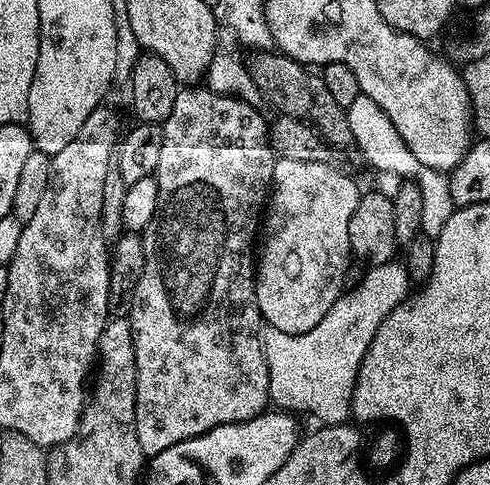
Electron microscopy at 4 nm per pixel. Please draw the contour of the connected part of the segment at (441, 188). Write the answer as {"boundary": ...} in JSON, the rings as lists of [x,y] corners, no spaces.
{"boundary":[[[360,95],[345,110],[349,128],[353,131],[355,145],[357,149],[360,149],[367,156],[367,161],[373,168],[384,169],[387,173],[419,173],[417,184],[422,197],[421,231],[424,236],[434,236],[437,231],[435,211],[443,211],[442,216],[448,218],[454,215],[457,208],[453,203],[453,195],[449,195],[449,183],[445,179],[444,174],[439,173],[435,169],[425,167],[419,162],[417,155],[413,155],[409,151],[409,147],[405,147],[401,135],[397,135],[397,127],[393,127],[393,123],[385,115],[385,111],[381,107],[377,107],[377,103],[373,103],[373,99]]]}

